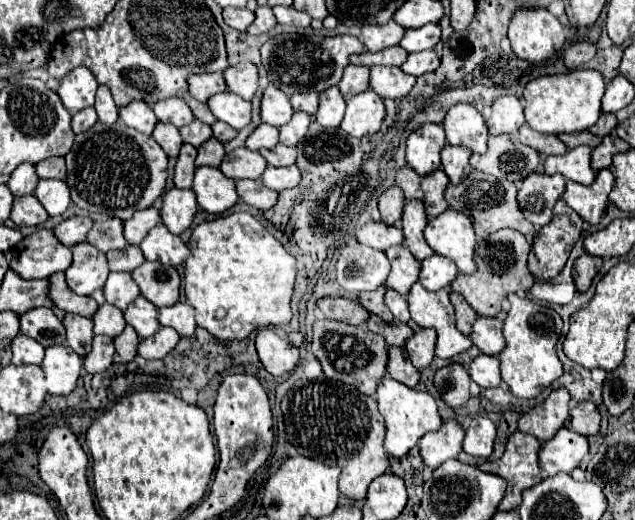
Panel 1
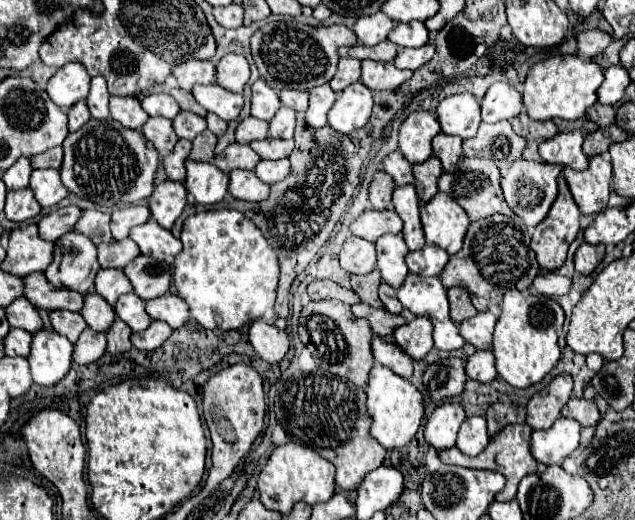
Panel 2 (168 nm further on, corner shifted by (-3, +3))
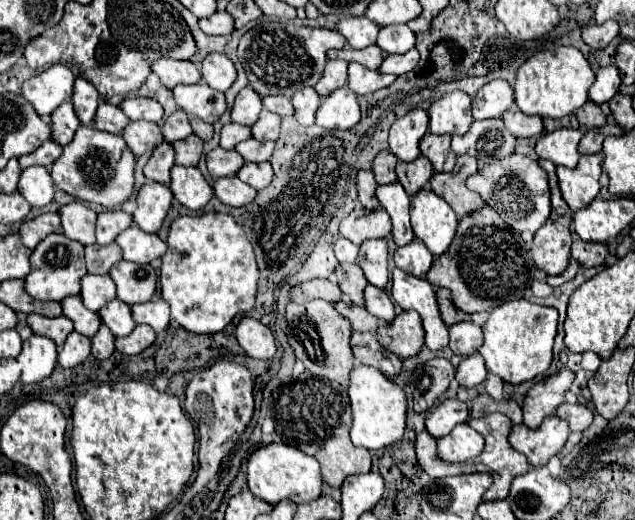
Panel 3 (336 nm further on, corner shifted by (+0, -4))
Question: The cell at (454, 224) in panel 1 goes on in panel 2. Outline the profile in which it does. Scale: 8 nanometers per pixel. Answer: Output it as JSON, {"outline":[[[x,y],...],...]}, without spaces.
{"outline":[[[438,193],[430,203],[422,205],[420,217],[428,243],[442,247],[448,255],[456,255],[462,249],[470,219],[454,199]]]}

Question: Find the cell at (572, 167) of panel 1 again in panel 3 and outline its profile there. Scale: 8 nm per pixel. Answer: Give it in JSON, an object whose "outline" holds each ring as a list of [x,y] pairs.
{"outline":[[[559,128],[555,132],[545,132],[535,146],[539,158],[551,160],[553,164],[561,164],[567,168],[575,168],[581,154],[577,152],[577,144],[583,132],[577,128]]]}

